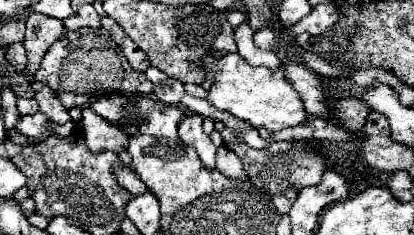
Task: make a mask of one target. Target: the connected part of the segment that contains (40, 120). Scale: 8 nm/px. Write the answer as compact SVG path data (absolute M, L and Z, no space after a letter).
M38 112L34 116L22 116L16 130L22 132L24 136L32 138L36 144L36 142L42 142L46 136L52 134L52 122L44 114Z

